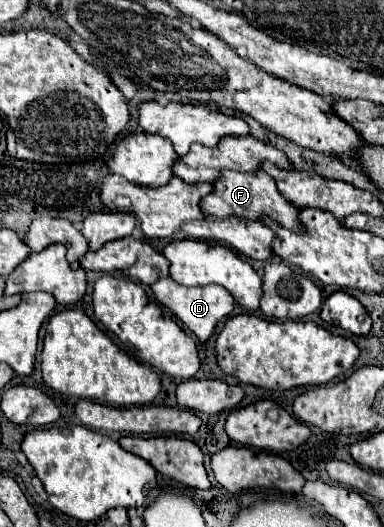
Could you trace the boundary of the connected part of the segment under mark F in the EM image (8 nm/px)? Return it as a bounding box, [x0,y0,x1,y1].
[203,170,303,230]

